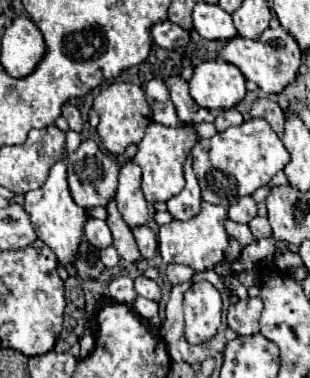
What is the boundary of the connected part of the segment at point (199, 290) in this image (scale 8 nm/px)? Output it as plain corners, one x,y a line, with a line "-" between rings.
190,286
184,294
186,338
192,344
200,344
212,338
220,326
222,300
214,286

